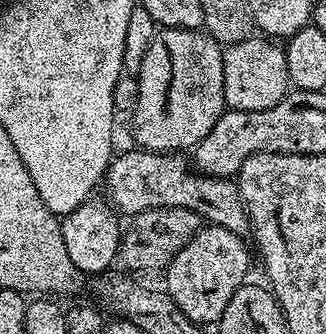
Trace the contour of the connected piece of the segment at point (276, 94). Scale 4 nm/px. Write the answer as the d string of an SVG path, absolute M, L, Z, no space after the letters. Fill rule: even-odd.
M254 36L224 47L223 92L228 109L259 112L263 108L275 108L275 104L279 104L279 100L283 100L290 90L287 56L276 41Z

